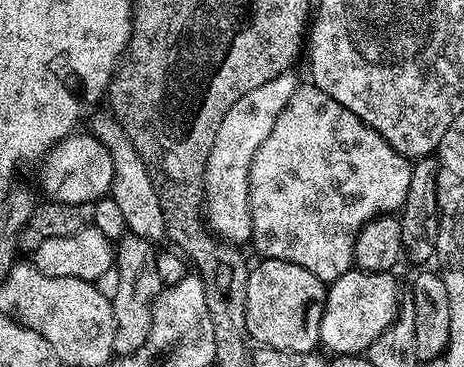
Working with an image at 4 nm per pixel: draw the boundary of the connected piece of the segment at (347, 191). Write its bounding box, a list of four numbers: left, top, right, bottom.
[250,85,412,285]

